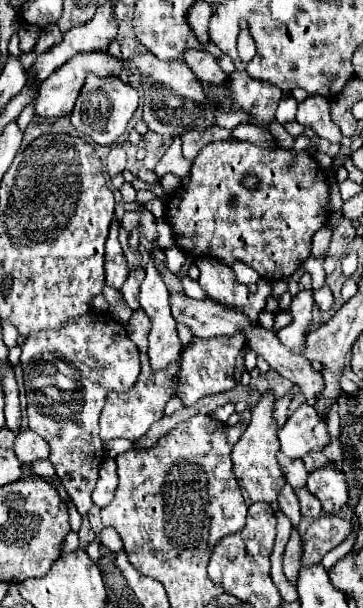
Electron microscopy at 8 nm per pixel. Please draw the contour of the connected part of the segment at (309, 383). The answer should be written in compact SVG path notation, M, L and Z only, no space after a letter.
M253 325L249 329L247 345L257 355L261 355L271 365L271 369L275 369L279 375L299 385L301 393L307 397L311 405L315 403L315 397L321 391L321 373L313 371L305 357L287 351L271 331L259 325Z

